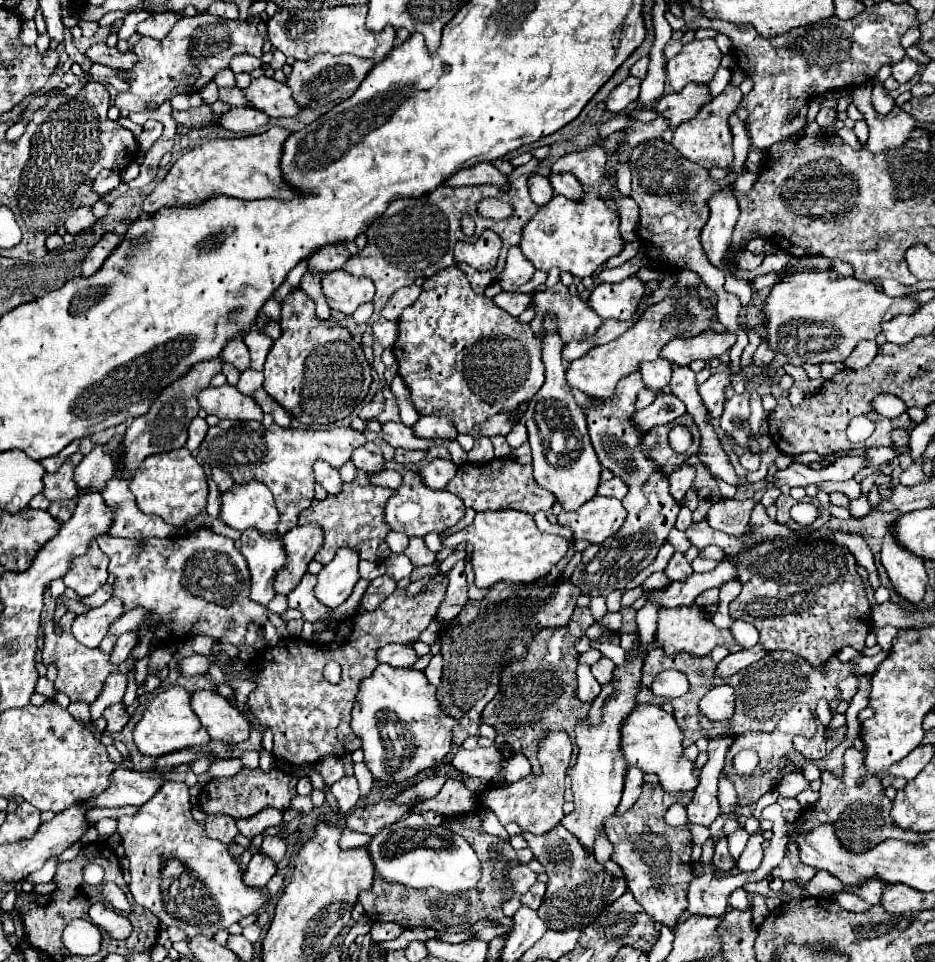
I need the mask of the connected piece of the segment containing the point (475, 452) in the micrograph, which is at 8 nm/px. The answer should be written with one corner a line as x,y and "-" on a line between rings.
482,437
474,443
472,451
468,453
468,463
474,463
474,465
482,465
482,463
488,463
490,459
494,459
494,451
492,451
492,443
488,437

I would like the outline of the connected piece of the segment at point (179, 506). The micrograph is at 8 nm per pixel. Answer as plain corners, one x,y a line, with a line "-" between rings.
182,447
176,451
146,457
130,481
130,491
134,493
140,511
160,515
166,523
180,527
194,519
202,509
206,509
208,483
202,465
186,447

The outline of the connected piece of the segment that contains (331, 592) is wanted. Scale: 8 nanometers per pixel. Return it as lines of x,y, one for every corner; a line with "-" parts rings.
342,547
338,549
336,557
318,573
314,593
326,607
336,609
350,597
358,579
358,555
356,551

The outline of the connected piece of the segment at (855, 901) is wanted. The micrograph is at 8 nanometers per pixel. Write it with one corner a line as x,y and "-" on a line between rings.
832,893
830,897
828,897
832,903
838,903
842,909
846,909
846,911
866,911
870,905
866,903
866,901
862,901
860,897
856,897
856,895
852,895
852,893

